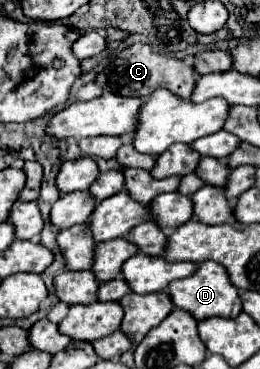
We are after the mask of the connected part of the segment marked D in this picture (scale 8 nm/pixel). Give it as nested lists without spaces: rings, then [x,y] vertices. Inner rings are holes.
[[[203,262],[199,264],[199,270],[183,280],[175,280],[167,286],[167,292],[171,292],[171,298],[175,302],[175,308],[189,310],[197,320],[205,320],[211,316],[225,316],[225,318],[237,318],[243,312],[239,288],[235,288],[229,282],[229,274],[225,266],[219,262]]]

